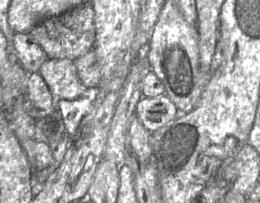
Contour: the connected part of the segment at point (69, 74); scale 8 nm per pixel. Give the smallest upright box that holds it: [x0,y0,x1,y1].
[39,58,94,100]

